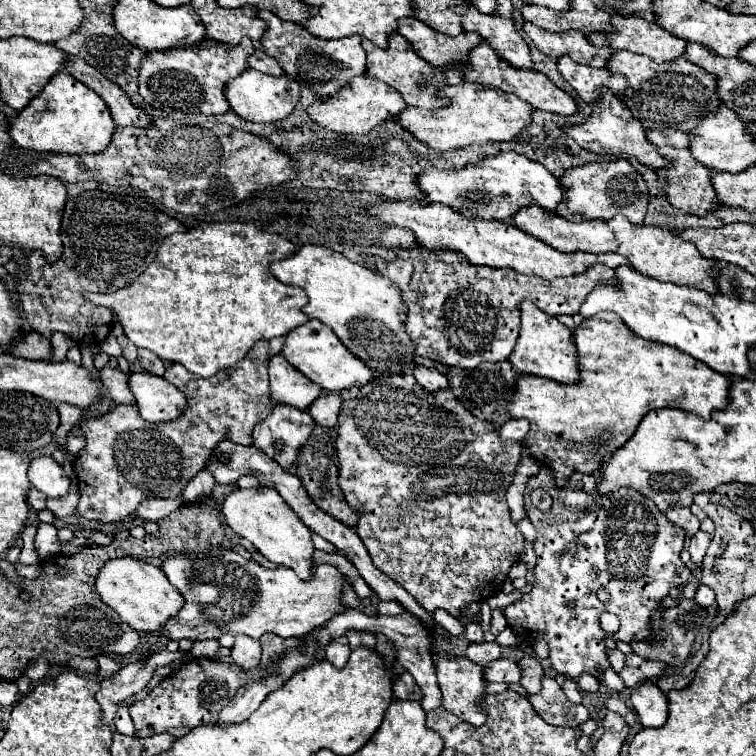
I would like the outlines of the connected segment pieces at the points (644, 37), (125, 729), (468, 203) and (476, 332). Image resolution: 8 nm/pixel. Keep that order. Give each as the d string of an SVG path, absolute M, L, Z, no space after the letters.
M611 16L615 32L609 34L609 46L613 50L629 50L633 54L645 54L655 62L671 62L685 54L687 42L669 34L657 22L647 22L639 16Z
M119 706L117 712L115 712L115 720L113 720L117 732L121 734L135 734L135 728L133 728L133 720L127 712L127 706Z
M515 152L491 156L475 166L467 166L461 172L427 168L427 172L419 176L419 186L427 194L429 202L447 204L453 210L463 210L463 214L479 214L479 218L507 220L521 206L537 204L545 210L555 210L563 202L563 186L559 178L543 164Z
M415 246L413 250L395 250L395 252L397 252L395 262L379 262L379 266L381 274L399 288L401 298L407 304L405 328L411 342L415 344L415 354L457 368L475 368L481 362L501 362L509 358L515 346L515 338L519 334L519 304L523 300L531 300L549 316L559 314L575 316L579 312L579 306L585 302L587 294L593 290L597 282L615 282L615 272L605 266L593 266L593 270L575 276L545 280L539 276L527 276L515 272L511 268L493 270L485 266L471 266L463 256L451 250L428 250L423 246Z

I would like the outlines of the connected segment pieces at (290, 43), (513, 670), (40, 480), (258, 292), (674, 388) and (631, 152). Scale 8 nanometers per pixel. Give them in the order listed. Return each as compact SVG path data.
M261 10L259 18L267 20L267 32L261 40L267 56L273 56L285 74L299 82L299 86L307 86L321 98L331 98L341 92L355 76L365 76L365 52L361 48L361 36L345 36L339 40L323 40L309 34L301 24L281 20L279 16Z
M499 658L495 662L491 662L489 666L485 666L485 678L487 682L519 682L521 680L521 666L515 660L507 660L507 658Z
M39 456L29 466L29 480L31 484L41 490L45 496L59 498L69 492L69 476L65 474L63 466L55 462L51 456Z
M201 224L187 232L163 238L151 266L147 266L147 270L143 270L127 288L109 294L83 292L83 298L97 306L111 308L125 336L137 348L147 348L155 352L161 360L183 364L195 376L211 378L219 370L231 368L241 362L257 340L285 336L293 328L309 320L301 310L307 304L307 294L301 288L283 284L269 274L271 262L287 258L295 250L297 246L283 236L261 232L253 224Z
M611 312L595 314L595 318L581 322L575 328L573 336L579 350L581 382L571 386L559 386L557 382L551 382L547 378L523 376L523 382L519 382L519 390L515 390L515 398L511 400L511 418L527 418L531 422L531 430L523 440L525 446L531 448L531 454L541 464L555 470L557 482L567 482L567 478L573 472L581 474L597 472L601 460L607 458L619 446L623 446L633 436L643 416L651 410L679 408L683 412L691 412L703 420L709 420L713 410L725 410L729 406L729 390L731 390L729 376L723 376L703 366L703 362L695 362L695 358L671 346L639 338L635 332L627 330L625 322L617 314Z
M603 88L603 98L599 102L595 102L593 116L591 116L589 122L585 122L581 126L565 126L563 130L581 148L585 148L589 152L595 152L599 156L605 156L605 154L611 154L611 156L631 156L631 158L637 158L641 164L647 164L647 166L653 166L653 168L669 168L671 166L671 162L665 160L657 152L657 146L653 146L649 142L647 128L643 128L643 124L633 118L629 108L609 88Z

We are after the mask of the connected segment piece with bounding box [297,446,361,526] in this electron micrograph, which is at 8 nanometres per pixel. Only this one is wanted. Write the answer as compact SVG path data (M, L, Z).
M305 446L299 454L297 476L301 478L307 494L321 510L345 522L347 526L357 526L361 512L347 504L337 484L337 466L323 452Z

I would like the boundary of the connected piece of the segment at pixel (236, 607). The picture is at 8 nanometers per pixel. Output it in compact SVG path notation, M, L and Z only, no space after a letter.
M221 550L219 554L205 558L191 558L187 554L169 556L163 560L161 570L185 598L181 612L169 618L161 628L161 634L175 642L181 638L207 640L221 634L245 634L259 640L265 632L273 632L281 638L299 638L301 634L323 626L333 612L345 610L339 602L345 578L337 568L327 564L317 566L309 580L301 580L291 568L279 566L267 570L233 550Z

